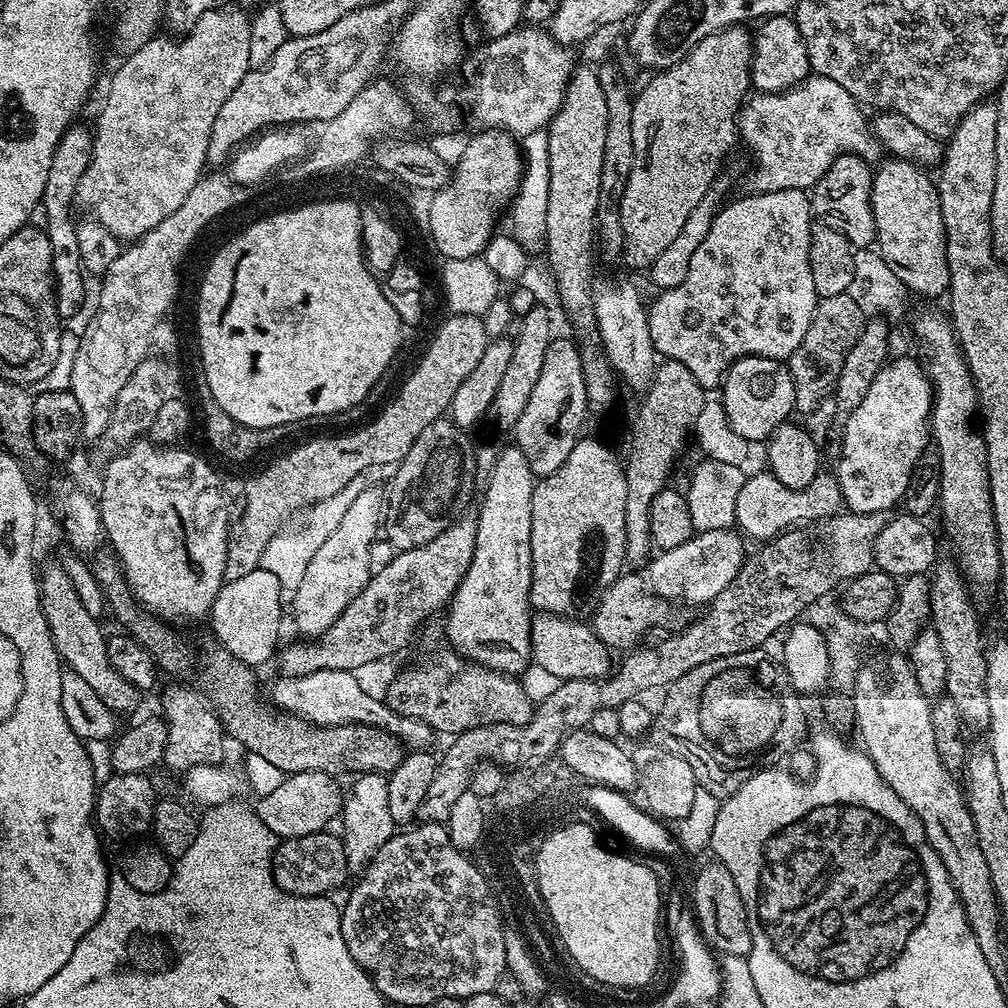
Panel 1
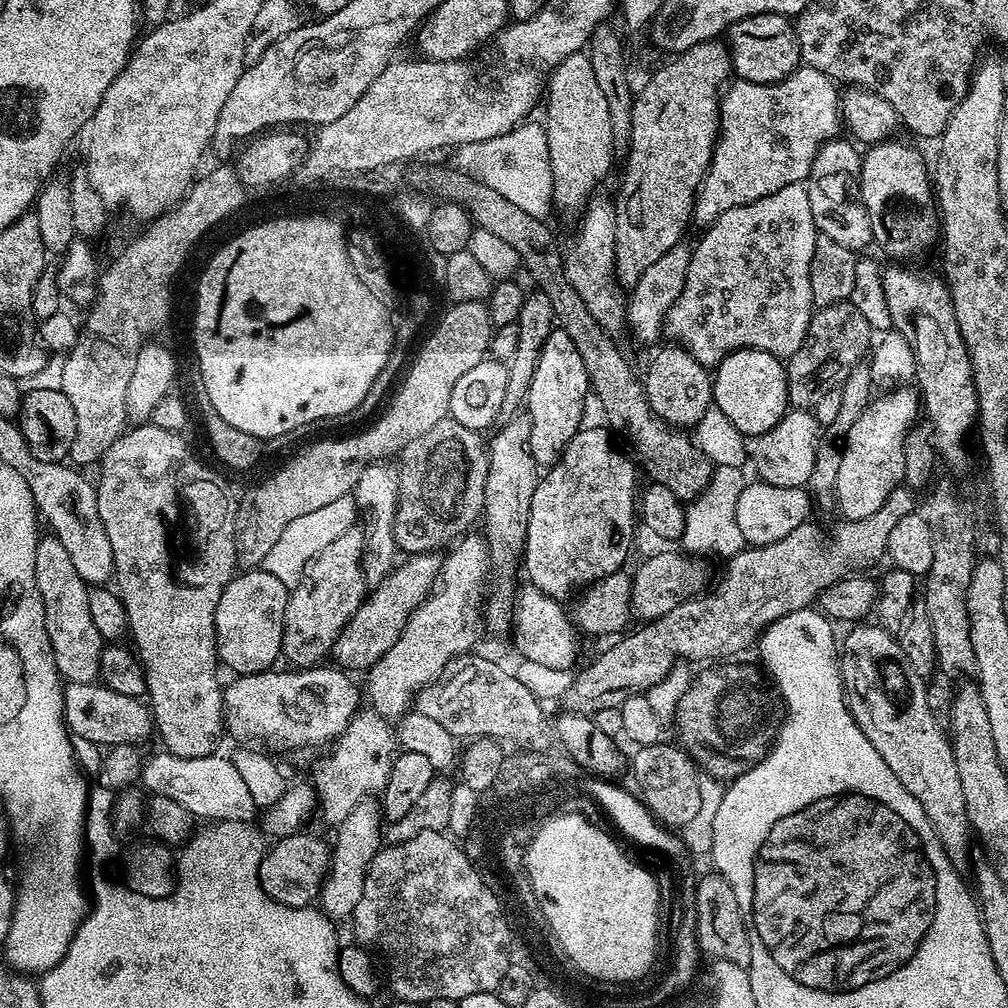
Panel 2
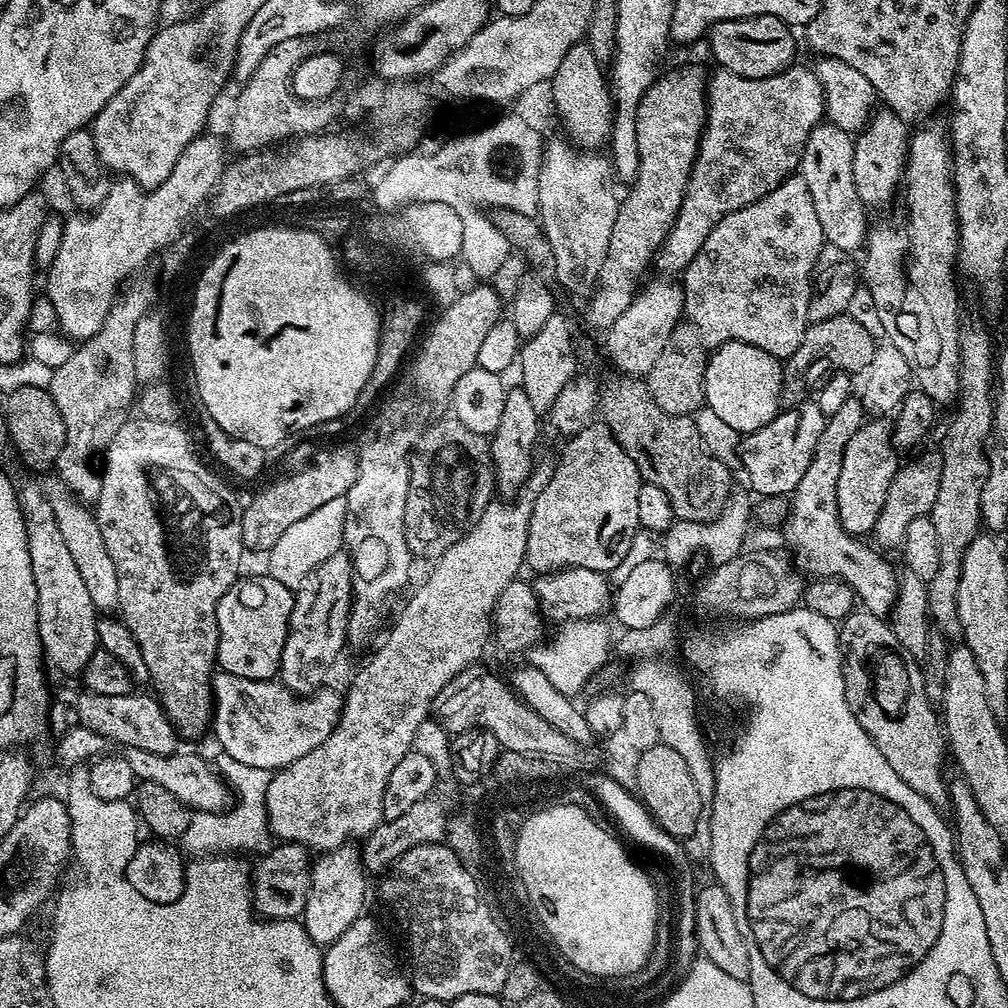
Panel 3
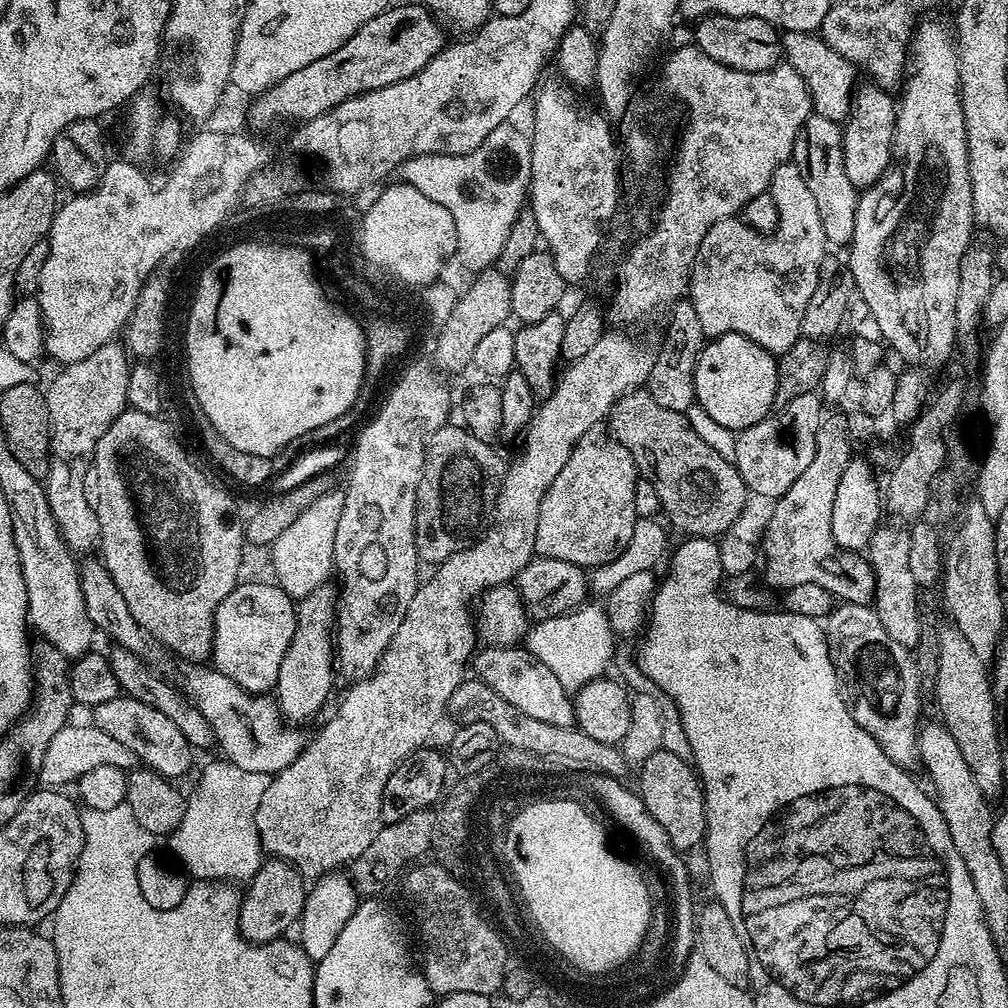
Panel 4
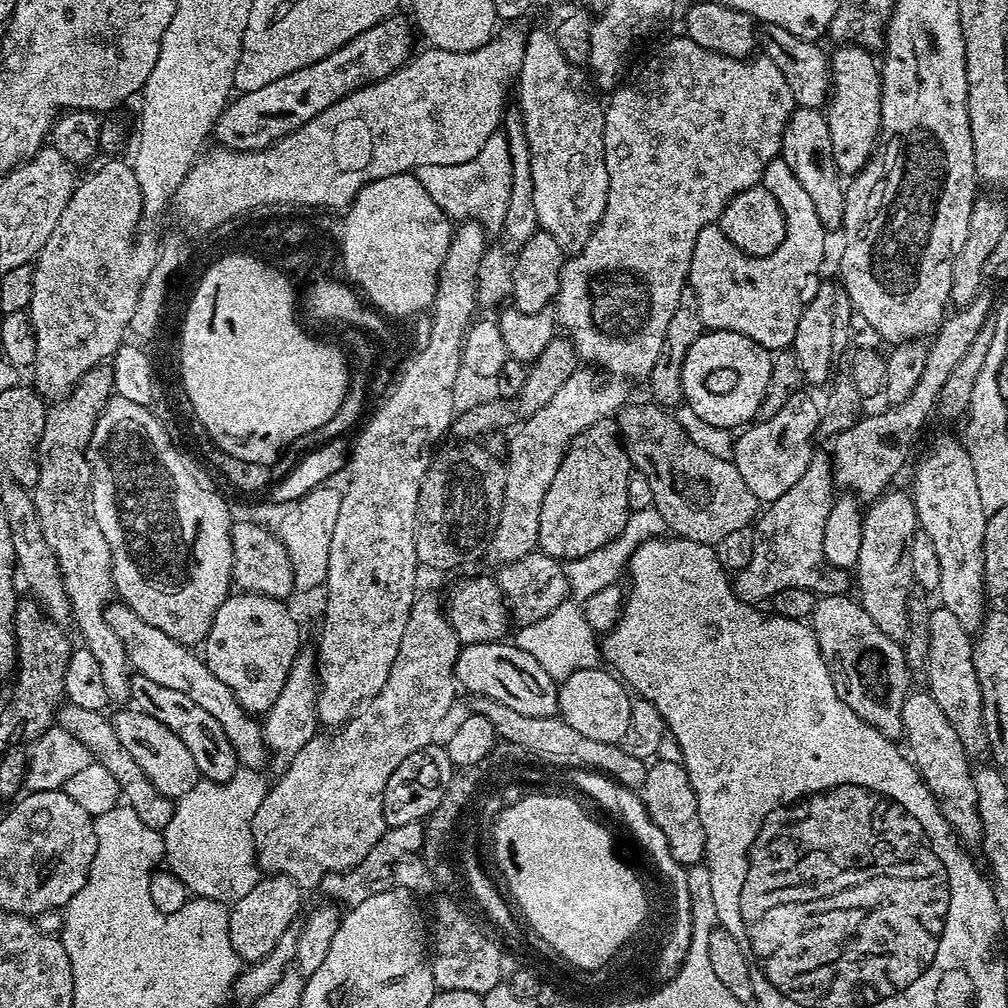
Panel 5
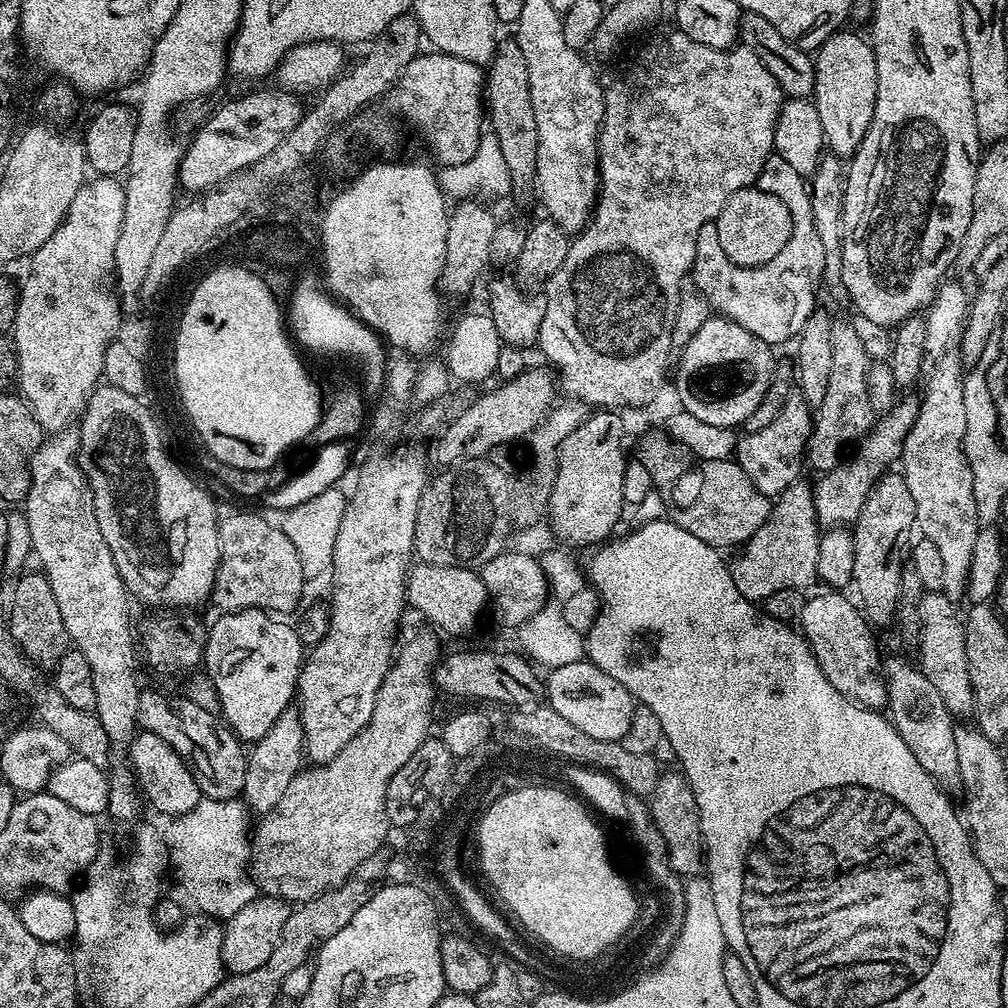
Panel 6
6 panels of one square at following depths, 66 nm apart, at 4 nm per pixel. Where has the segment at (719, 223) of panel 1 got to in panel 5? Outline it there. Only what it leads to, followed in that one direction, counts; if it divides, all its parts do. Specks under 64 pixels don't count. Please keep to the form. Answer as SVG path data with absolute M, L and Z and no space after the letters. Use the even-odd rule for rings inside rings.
M782 158L770 161L764 167L764 176L774 176L774 184L788 184L786 190L780 190L775 196L782 196L783 208L791 218L800 214L802 220L806 218L806 244L800 254L790 254L790 268L780 268L780 262L771 256L771 259L759 260L750 258L726 238L720 229L719 223L712 227L712 312L704 312L701 316L705 329L717 332L730 330L738 334L746 334L758 346L769 350L788 350L794 342L794 330L798 330L798 318L802 318L802 310L814 298L820 288L822 277L820 267L824 264L824 235L826 229L818 218L818 210L814 210L814 202L810 194L798 182L798 174L786 166ZM726 280L736 280L744 286L726 286Z

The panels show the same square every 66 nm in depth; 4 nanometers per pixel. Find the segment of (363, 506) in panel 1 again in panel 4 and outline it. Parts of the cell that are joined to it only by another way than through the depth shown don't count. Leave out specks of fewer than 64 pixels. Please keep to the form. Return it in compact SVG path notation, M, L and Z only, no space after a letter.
M328 582L299 601L294 638L290 638L286 658L282 658L282 666L278 666L278 682L274 689L275 702L285 721L310 719L332 692L337 611L338 592Z

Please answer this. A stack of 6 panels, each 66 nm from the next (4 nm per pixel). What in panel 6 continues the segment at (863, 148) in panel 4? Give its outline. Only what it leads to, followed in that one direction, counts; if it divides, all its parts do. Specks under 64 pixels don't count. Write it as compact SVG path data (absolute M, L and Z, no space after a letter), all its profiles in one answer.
M841 30L826 37L814 52L816 73L814 90L810 97L818 110L818 119L822 121L824 143L827 151L837 158L851 158L858 150L866 130L870 130L870 118L874 118L874 98L878 94L878 66L874 62L874 50L867 39L856 32Z

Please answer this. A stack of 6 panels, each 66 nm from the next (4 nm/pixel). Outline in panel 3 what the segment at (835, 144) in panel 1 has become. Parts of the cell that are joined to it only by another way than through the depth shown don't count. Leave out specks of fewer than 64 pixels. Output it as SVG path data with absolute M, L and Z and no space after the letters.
M793 66L770 78L742 78L733 72L716 70L707 81L706 99L708 118L704 122L696 161L690 170L686 194L682 198L678 218L654 261L655 267L660 267L664 274L683 273L706 242L710 230L714 230L726 214L758 202L774 191L786 177L793 175L800 167L800 156L804 153L810 130L825 119L824 91L811 67Z

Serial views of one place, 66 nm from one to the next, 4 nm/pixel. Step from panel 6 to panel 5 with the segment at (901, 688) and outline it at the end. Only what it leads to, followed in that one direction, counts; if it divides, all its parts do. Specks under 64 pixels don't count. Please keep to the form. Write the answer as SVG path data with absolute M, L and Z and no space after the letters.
M912 690L904 700L902 724L903 739L908 739L907 755L938 802L940 812L955 832L956 839L965 846L979 845L982 818L978 818L977 791L974 790L972 778L974 764L962 742L958 742L958 734L954 726L950 726L950 718L946 718L938 702L934 702L927 690Z

